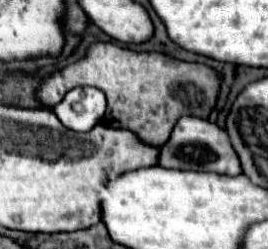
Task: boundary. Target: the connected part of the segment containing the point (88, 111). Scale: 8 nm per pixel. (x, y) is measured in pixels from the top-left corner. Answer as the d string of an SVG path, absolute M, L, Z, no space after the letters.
M74 87L54 107L58 119L72 131L92 129L106 111L106 97L96 87Z

